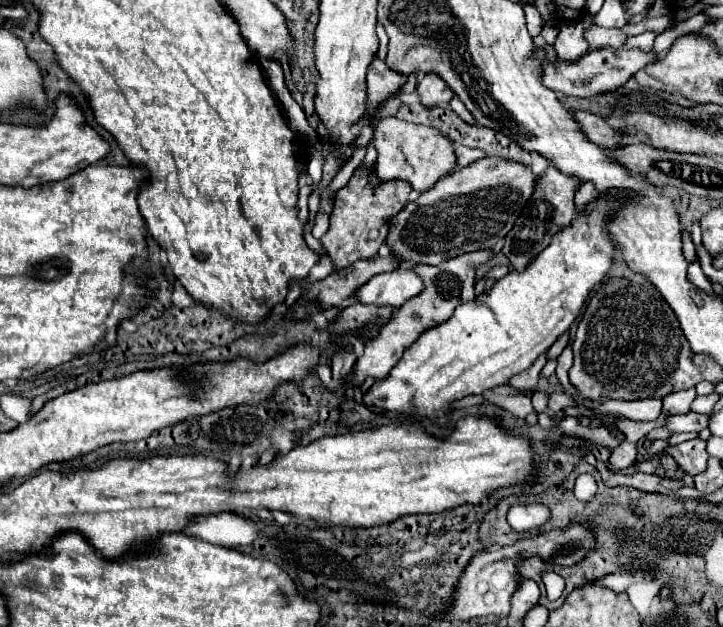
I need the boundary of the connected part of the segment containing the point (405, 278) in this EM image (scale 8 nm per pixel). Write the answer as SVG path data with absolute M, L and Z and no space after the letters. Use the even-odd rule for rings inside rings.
M395 269L391 273L379 273L373 279L369 279L355 295L359 303L365 305L393 305L401 307L411 297L419 295L423 291L423 281L415 271L409 269Z

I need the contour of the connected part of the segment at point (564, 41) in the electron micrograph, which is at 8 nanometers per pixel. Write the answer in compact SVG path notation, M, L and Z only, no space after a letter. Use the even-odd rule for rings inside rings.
M579 19L561 23L561 31L553 47L557 51L557 57L563 61L581 59L589 51L589 43L583 37L583 23Z

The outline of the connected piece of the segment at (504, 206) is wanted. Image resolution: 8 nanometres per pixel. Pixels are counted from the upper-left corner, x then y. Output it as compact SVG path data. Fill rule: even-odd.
M485 157L471 163L469 167L457 169L455 173L443 177L433 189L421 193L417 201L409 203L397 217L393 217L387 237L391 253L403 261L439 265L441 261L447 261L463 253L497 247L503 241L499 237L505 237L511 231L517 215L525 207L527 199L533 195L535 179L539 179L539 175L535 175L531 167L501 157Z

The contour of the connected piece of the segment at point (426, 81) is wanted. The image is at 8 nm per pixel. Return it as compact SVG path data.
M425 73L421 77L417 91L421 95L423 105L427 105L427 107L447 105L453 99L451 87L447 87L447 83L443 83L443 79L439 79L439 75L431 75L431 73Z

